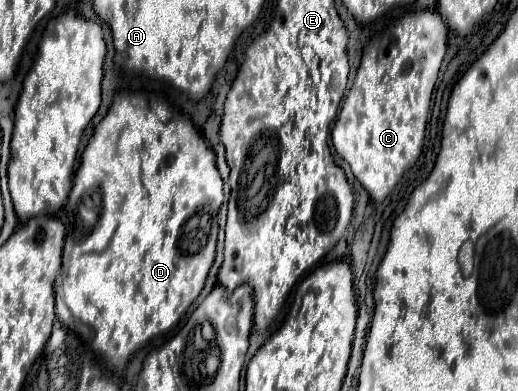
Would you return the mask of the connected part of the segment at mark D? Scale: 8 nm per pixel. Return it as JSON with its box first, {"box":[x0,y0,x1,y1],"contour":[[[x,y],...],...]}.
{"box":[56,91,222,375],"contour":[[[118,91],[112,99],[112,105],[106,113],[106,117],[100,121],[100,125],[94,129],[84,153],[80,167],[74,177],[74,187],[70,191],[66,213],[68,213],[68,235],[62,255],[62,271],[56,279],[56,315],[58,319],[72,331],[84,337],[86,329],[92,329],[95,335],[92,348],[95,354],[104,356],[106,368],[111,375],[111,364],[116,373],[122,373],[133,354],[142,348],[146,342],[176,327],[180,317],[186,313],[186,309],[194,303],[194,299],[200,295],[206,275],[214,263],[214,251],[216,251],[216,237],[218,237],[218,209],[222,205],[222,179],[216,169],[216,157],[214,149],[200,137],[190,117],[174,111],[166,103],[150,103],[144,95],[132,95],[126,91]]]}

